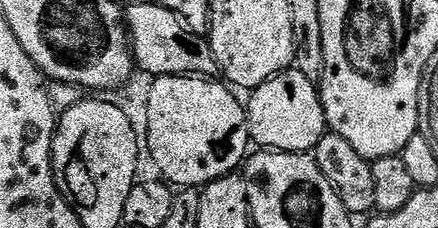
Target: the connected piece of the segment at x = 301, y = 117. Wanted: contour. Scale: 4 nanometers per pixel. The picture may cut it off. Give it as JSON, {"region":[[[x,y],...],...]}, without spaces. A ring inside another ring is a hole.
{"region":[[[294,68],[283,70],[251,91],[246,98],[246,109],[251,141],[266,150],[279,150],[282,154],[306,154],[315,151],[326,133],[317,83],[311,82]]]}

